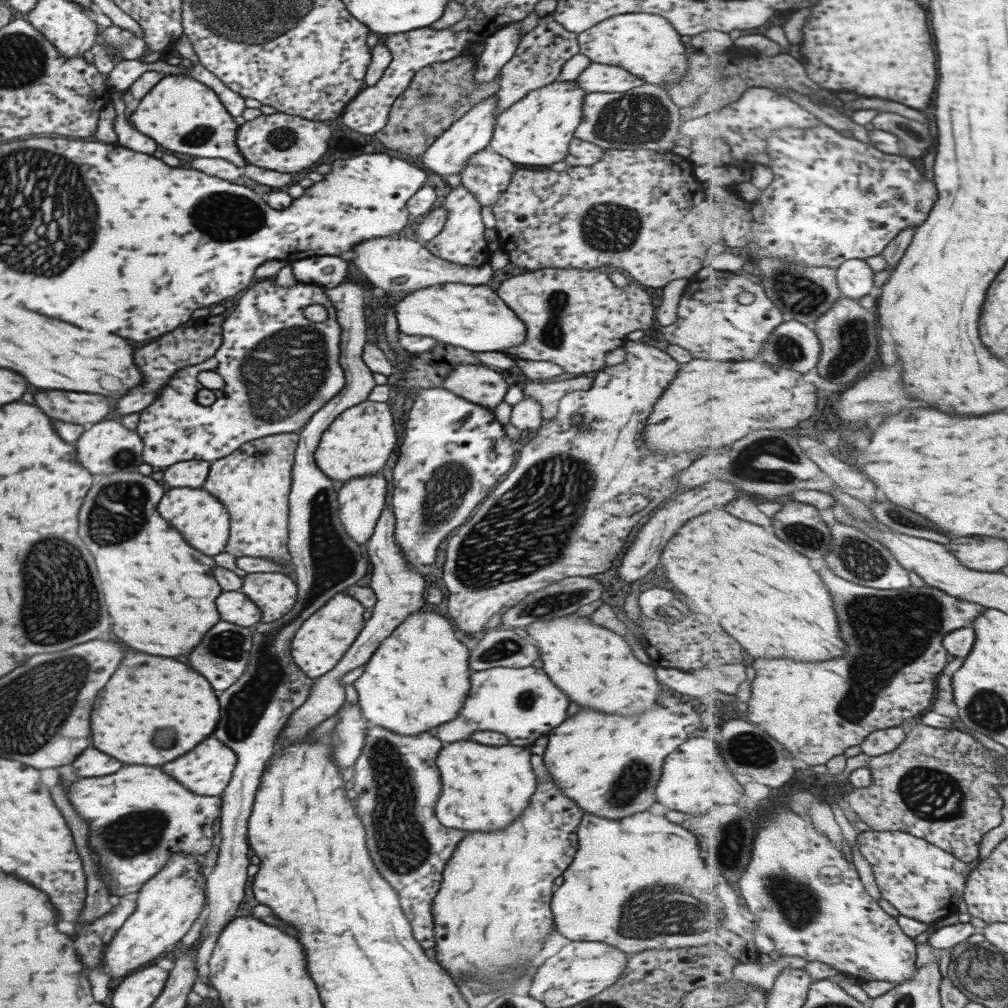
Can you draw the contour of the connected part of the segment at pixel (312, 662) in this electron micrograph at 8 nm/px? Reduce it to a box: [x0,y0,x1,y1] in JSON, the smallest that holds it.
[291,594,363,680]

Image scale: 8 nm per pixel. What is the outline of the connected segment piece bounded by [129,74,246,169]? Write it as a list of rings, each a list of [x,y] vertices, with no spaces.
[[[165,75],[137,102],[129,116],[134,130],[171,152],[197,158],[221,158],[237,168],[246,165],[235,144],[238,125],[207,85],[187,75]]]

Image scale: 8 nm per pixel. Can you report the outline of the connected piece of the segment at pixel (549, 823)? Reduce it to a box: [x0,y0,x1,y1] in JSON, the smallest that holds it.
[431,756,583,998]

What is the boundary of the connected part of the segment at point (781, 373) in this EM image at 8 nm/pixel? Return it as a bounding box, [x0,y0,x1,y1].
[643,359,817,453]

